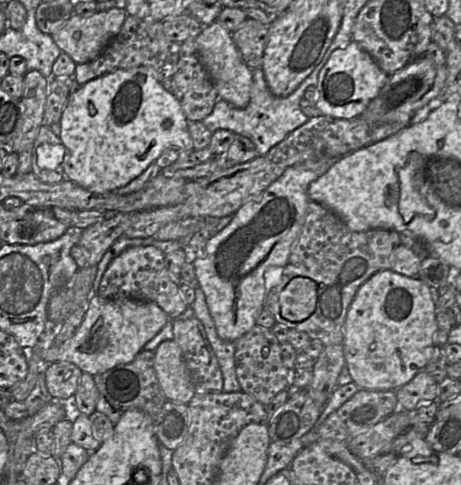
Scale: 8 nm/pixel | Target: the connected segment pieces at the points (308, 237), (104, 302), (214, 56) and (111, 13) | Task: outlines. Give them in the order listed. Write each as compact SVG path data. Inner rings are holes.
M309 200L301 232L291 249L279 282L266 296L264 309L274 317L276 323L305 332L310 339L320 340L324 347L342 344L345 317L357 290L376 272L391 269L391 255L395 248L391 234L392 231L384 229L351 231L332 211ZM298 276L316 283L316 308L304 321L290 322L281 315L279 296L288 282Z
M93 295L89 299L83 321L75 334L59 346L42 352L47 363L66 361L92 376L131 362L169 321L168 315L155 303L137 301L127 297L103 298Z
M216 21L204 26L194 41L198 57L216 88L217 98L223 99L236 108L245 108L251 98L253 74L252 69L246 65L237 49L232 33Z
M122 6L85 17L72 14L51 37L76 64L95 60L120 32L127 13Z

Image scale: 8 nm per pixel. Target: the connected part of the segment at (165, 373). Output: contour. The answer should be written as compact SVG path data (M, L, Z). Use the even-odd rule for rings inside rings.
M165 340L154 353L154 369L165 398L187 405L195 392L180 347L173 340Z

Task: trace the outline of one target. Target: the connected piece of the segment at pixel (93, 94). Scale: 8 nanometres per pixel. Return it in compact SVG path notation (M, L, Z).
M152 67L116 70L81 85L69 98L59 125L59 138L65 148L61 161L63 176L93 193L114 192L124 187L155 163L168 148L178 147L182 152L194 150L189 134L189 121L179 101L163 88Z

